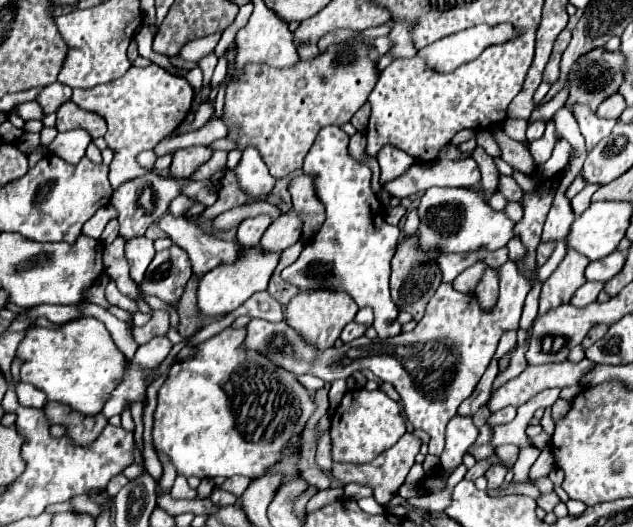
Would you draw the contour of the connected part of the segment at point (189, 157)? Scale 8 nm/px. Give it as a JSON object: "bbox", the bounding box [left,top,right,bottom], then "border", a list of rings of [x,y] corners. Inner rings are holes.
{"bbox":[170,147,212,179],"border":[[[188,147],[180,149],[174,153],[172,165],[170,165],[170,175],[174,179],[186,179],[190,177],[204,161],[208,161],[212,155],[210,147]]]}

